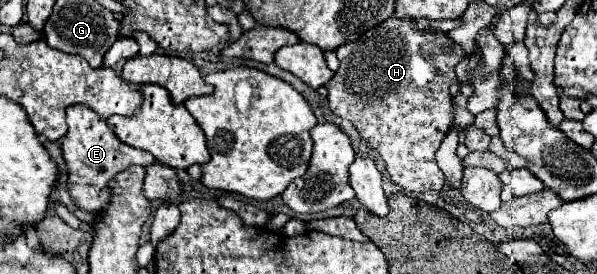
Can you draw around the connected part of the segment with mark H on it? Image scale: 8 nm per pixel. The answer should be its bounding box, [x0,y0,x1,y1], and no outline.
[328,17,460,191]

